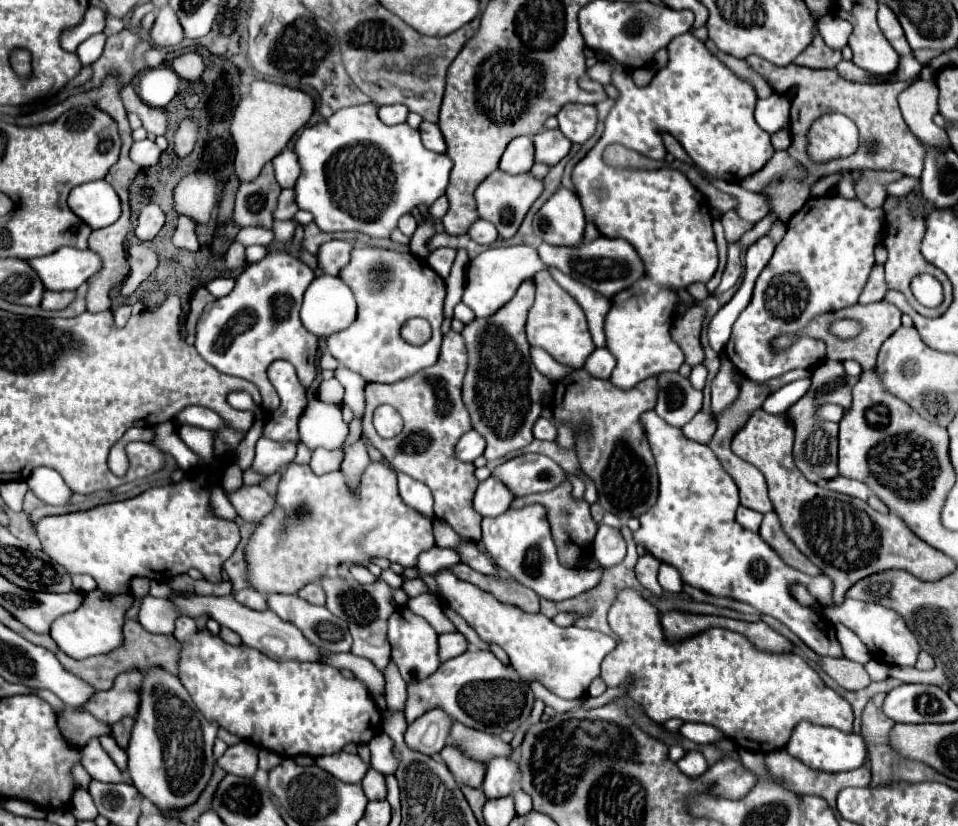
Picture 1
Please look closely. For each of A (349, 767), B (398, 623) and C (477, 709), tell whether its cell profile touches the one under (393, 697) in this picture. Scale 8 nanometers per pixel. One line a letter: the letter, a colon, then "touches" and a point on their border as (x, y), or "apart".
A: apart
B: touches (399, 672)
C: touches (406, 697)

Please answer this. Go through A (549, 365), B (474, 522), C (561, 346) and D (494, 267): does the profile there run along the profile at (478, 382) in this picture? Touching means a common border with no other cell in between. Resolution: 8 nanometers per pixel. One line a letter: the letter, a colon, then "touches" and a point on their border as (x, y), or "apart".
A: touches (535, 365)
B: touches (463, 380)
C: touches (528, 312)
D: touches (506, 302)

